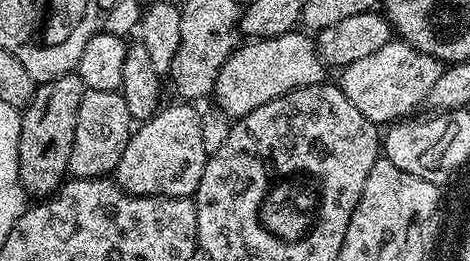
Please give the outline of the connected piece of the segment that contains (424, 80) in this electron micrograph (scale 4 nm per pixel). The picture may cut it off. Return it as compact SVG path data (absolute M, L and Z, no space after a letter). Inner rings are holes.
M393 39L381 50L343 66L341 73L344 74L338 78L338 84L346 99L350 99L350 103L354 103L366 119L377 123L395 123L407 118L411 109L427 102L434 83L438 83L444 70L445 66L436 57L419 53L405 41Z

